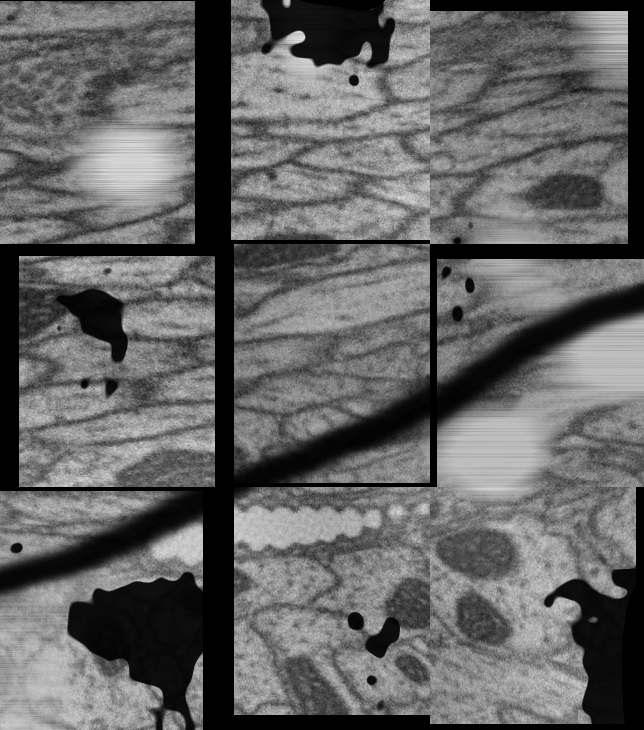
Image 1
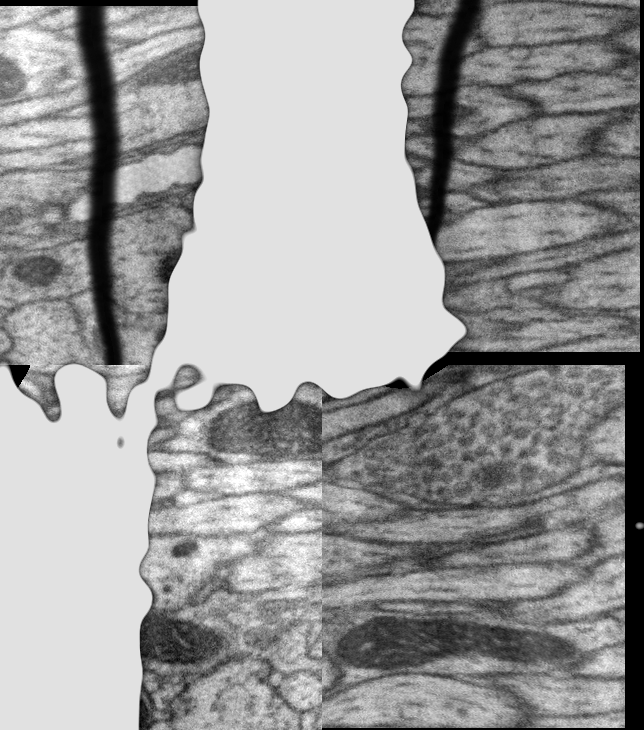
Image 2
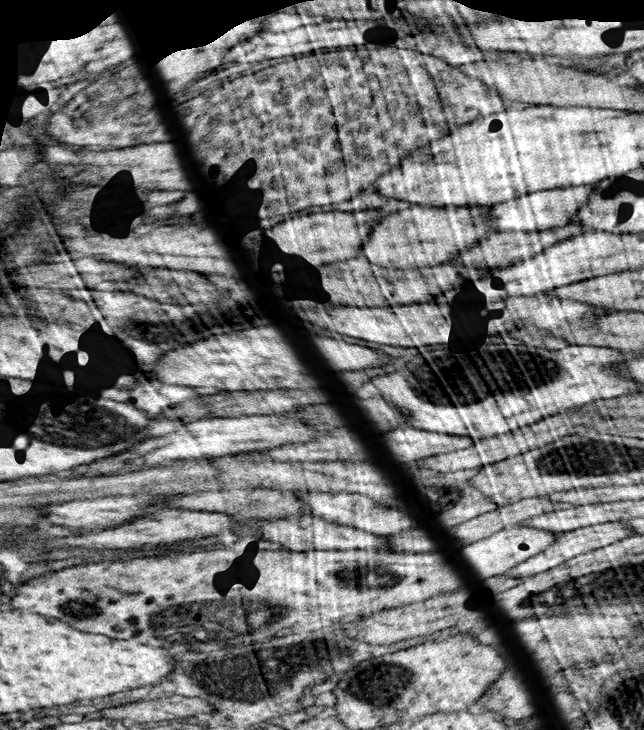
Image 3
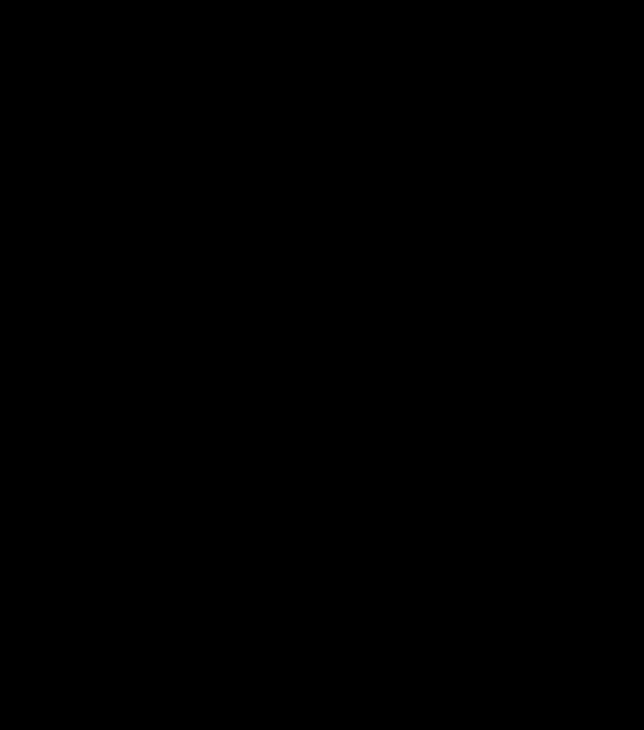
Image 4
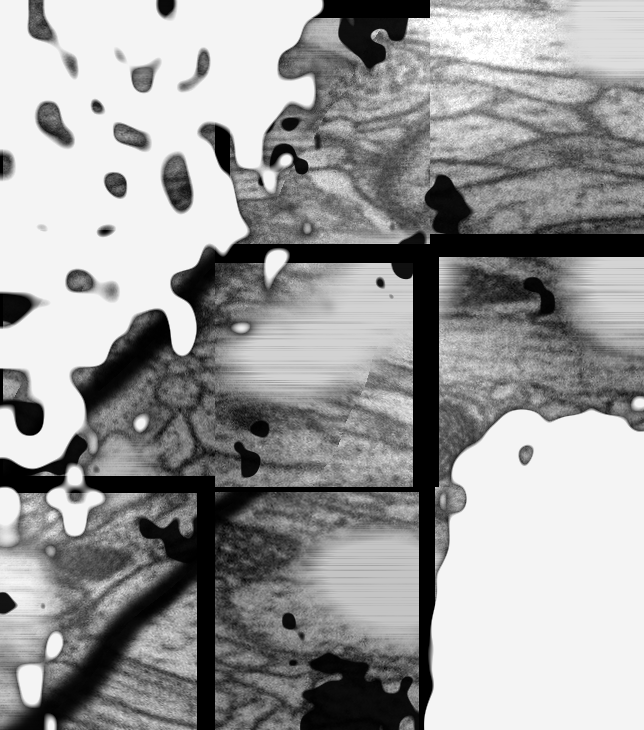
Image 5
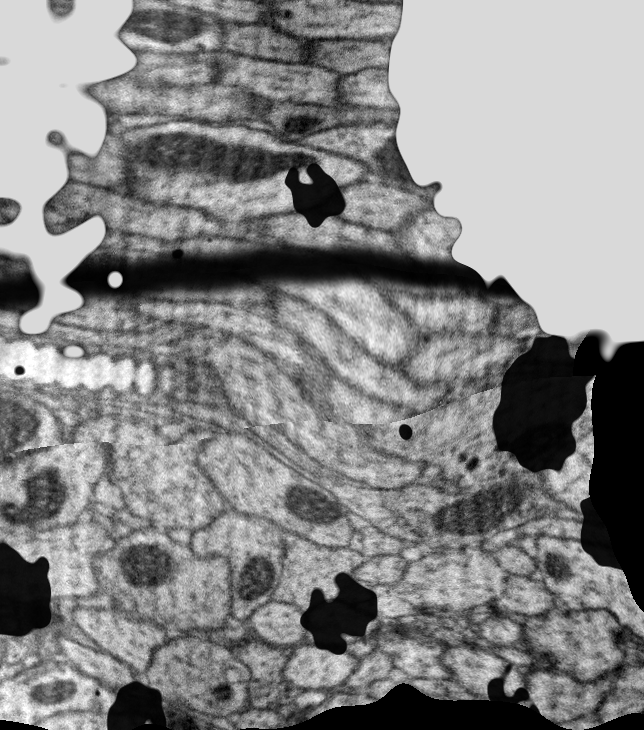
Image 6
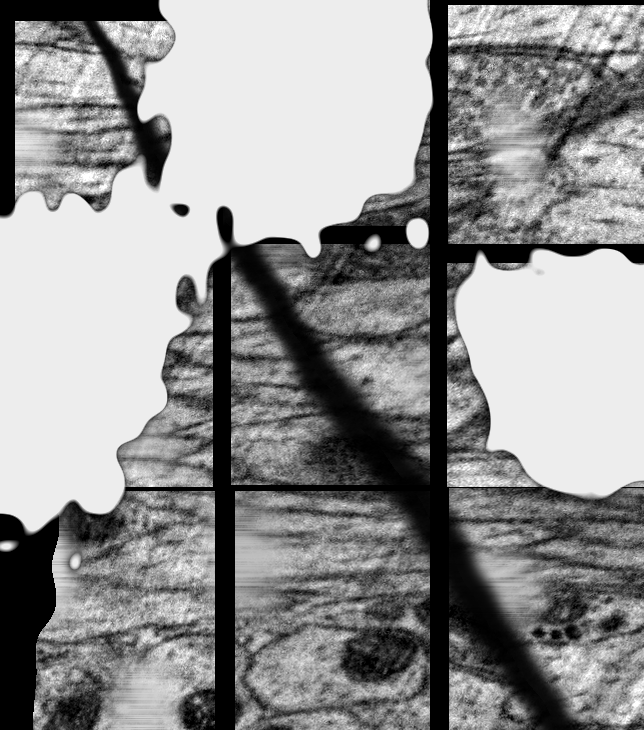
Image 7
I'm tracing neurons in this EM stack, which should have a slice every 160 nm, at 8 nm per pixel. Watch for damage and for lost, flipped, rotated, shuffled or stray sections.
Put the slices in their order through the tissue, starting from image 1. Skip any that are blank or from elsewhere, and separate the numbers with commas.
1, 2, 6, 3, 5, 7

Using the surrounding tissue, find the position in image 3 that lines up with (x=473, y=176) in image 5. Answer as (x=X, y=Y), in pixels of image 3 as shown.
(x=635, y=291)

